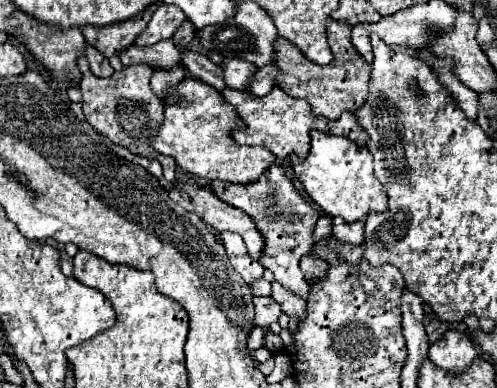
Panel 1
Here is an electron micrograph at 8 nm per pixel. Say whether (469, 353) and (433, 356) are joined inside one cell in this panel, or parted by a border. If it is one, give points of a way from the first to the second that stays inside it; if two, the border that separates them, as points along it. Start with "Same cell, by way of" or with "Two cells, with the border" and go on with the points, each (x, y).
Same cell, by way of (452, 350)

